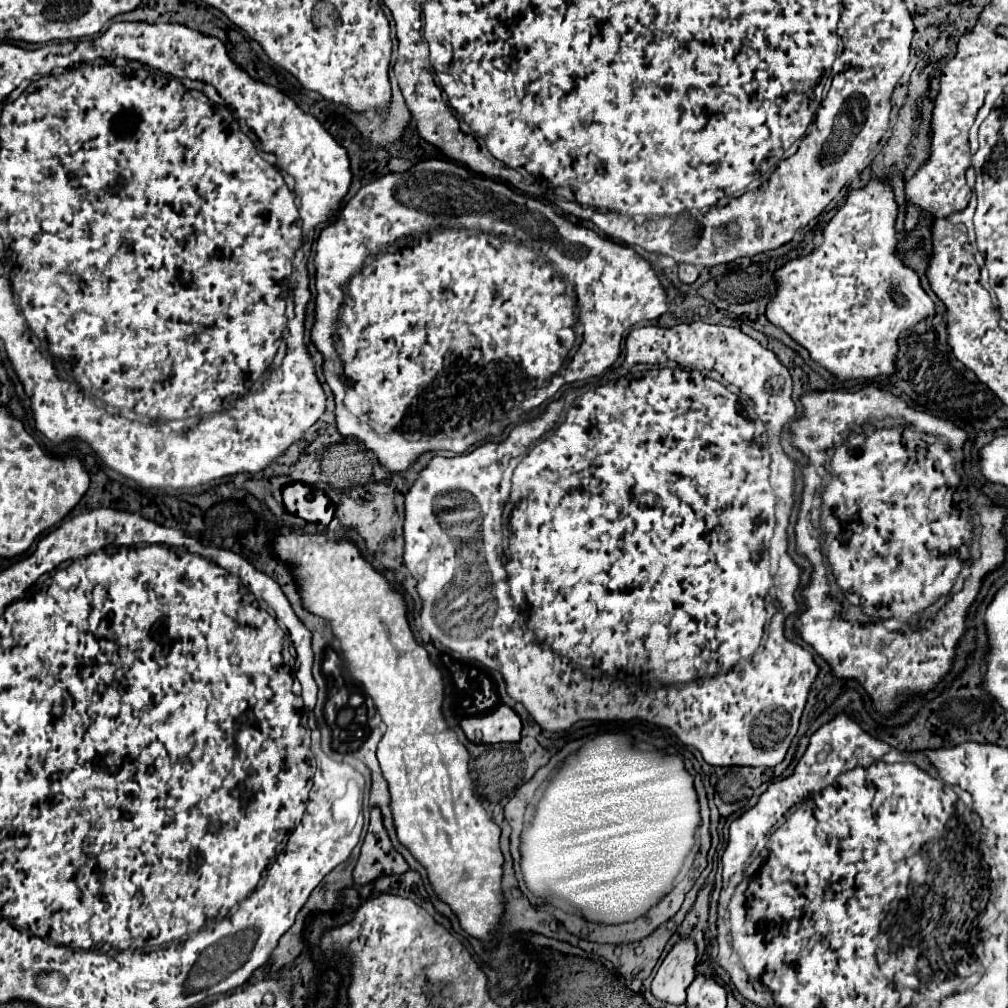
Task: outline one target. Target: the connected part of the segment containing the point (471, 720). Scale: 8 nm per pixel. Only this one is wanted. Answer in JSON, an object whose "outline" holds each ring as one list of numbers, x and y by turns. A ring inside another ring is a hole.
{"outline":[[497,705,485,715,467,717,459,725,471,743,515,743,521,739,521,719,507,705]]}

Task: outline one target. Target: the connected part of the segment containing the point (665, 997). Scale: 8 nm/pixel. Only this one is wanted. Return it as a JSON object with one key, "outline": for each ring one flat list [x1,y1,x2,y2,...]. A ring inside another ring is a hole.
{"outline":[[691,939,679,941,669,951,651,983,651,993,655,999,669,1005,685,1003,685,989,695,979,695,957,697,951]]}

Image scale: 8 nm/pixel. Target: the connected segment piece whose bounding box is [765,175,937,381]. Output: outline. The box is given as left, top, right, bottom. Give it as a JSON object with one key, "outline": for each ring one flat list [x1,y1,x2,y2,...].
{"outline":[[889,175,871,179,865,187,849,193,845,205,823,229,823,243,819,247,807,257,787,261,773,273,775,293,767,303,765,317,805,347,811,359,839,381,893,375,897,371,899,335,937,313,935,303,921,287,917,271,903,265,903,253,897,255,897,213,899,205]]}

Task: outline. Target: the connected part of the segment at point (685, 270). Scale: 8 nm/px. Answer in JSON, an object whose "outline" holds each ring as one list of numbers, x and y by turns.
{"outline":[[683,263,683,267,679,267,679,279,683,281,683,283,693,283,695,279,699,277,699,269,695,267,695,265,685,265]]}

